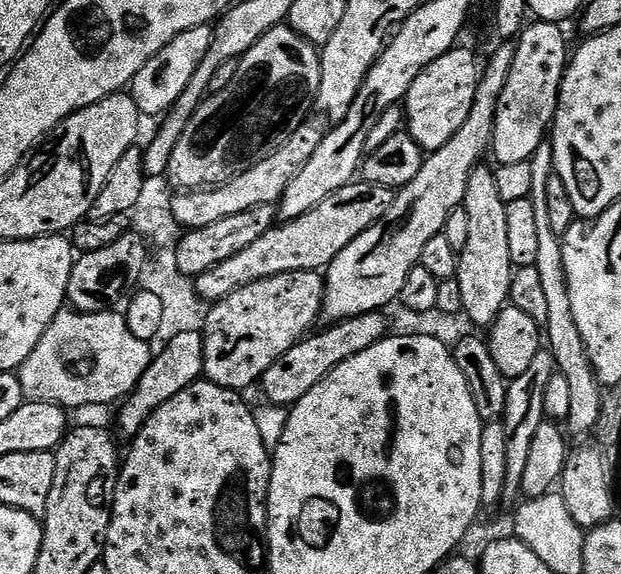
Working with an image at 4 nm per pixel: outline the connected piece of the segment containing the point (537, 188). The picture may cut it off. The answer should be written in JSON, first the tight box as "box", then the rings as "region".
{"box":[529,140,603,440],"region":[[[546,140],[535,148],[531,164],[531,192],[529,199],[535,208],[535,221],[539,232],[539,252],[535,266],[539,268],[539,280],[543,283],[543,297],[547,299],[547,324],[543,327],[547,348],[552,352],[557,365],[557,373],[567,376],[567,384],[571,395],[571,412],[567,419],[567,430],[577,440],[584,434],[592,435],[597,428],[603,387],[593,371],[591,360],[587,356],[587,346],[583,344],[583,336],[579,336],[579,327],[575,325],[575,312],[571,312],[571,292],[567,292],[567,268],[563,268],[562,239],[551,232],[551,216],[547,213],[547,180],[553,173],[553,143]]]}

